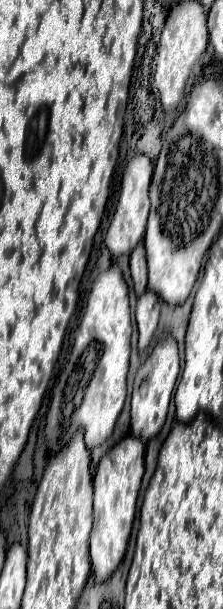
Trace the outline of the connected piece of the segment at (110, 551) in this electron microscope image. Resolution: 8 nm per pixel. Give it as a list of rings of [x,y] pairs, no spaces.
[[[127,435],[111,451],[107,451],[101,457],[99,467],[95,471],[95,477],[93,477],[95,501],[93,501],[93,531],[91,531],[91,571],[99,581],[109,579],[125,555],[127,541],[129,541],[131,527],[133,527],[133,519],[135,519],[137,495],[139,495],[143,473],[145,473],[143,455],[145,455],[143,441],[135,435]]]

